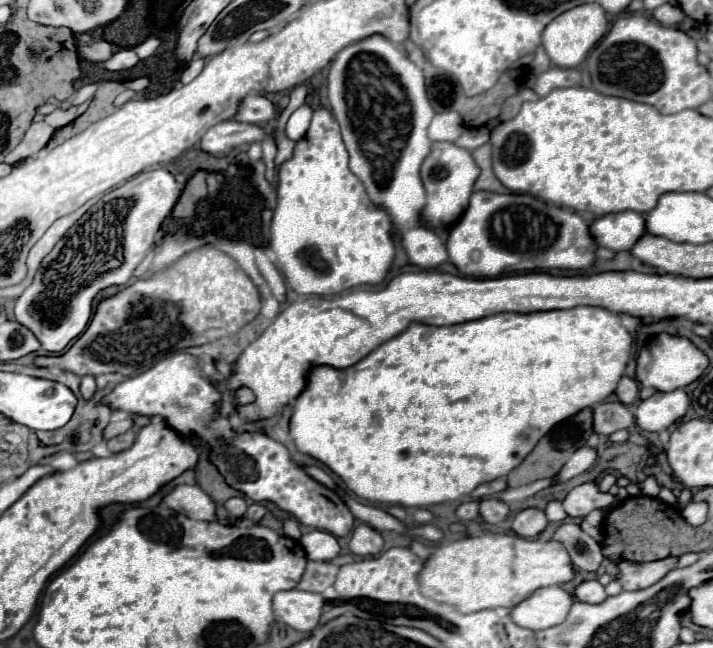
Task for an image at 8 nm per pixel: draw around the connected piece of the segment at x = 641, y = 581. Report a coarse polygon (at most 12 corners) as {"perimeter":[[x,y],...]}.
{"perimeter":[[676,557],[620,561],[624,591],[646,589],[676,567]]}

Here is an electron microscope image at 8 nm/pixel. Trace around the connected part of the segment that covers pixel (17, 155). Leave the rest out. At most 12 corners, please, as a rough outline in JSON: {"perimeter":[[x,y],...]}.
{"perimeter":[[30,127],[18,147],[6,157],[8,165],[32,157],[48,145],[50,127]]}

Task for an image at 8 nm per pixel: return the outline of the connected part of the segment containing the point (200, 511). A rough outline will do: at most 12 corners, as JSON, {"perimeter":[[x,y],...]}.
{"perimeter":[[178,485],[164,503],[198,521],[218,521],[200,487]]}

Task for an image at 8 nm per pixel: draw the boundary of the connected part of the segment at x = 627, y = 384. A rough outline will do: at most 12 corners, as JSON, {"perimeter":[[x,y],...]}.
{"perimeter":[[622,377],[616,395],[624,405],[638,399],[638,381]]}

